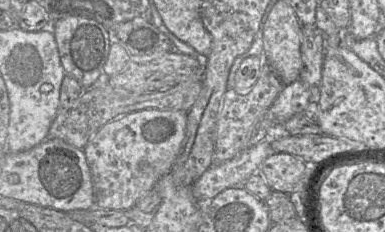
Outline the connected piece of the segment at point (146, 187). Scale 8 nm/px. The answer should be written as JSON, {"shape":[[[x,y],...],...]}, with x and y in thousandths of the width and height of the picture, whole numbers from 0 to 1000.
{"shape":[[[377,470],[332,487],[268,539],[229,608],[216,655],[229,703],[244,836],[244,892],[330,905],[387,828],[447,724],[483,595],[486,483]]]}

